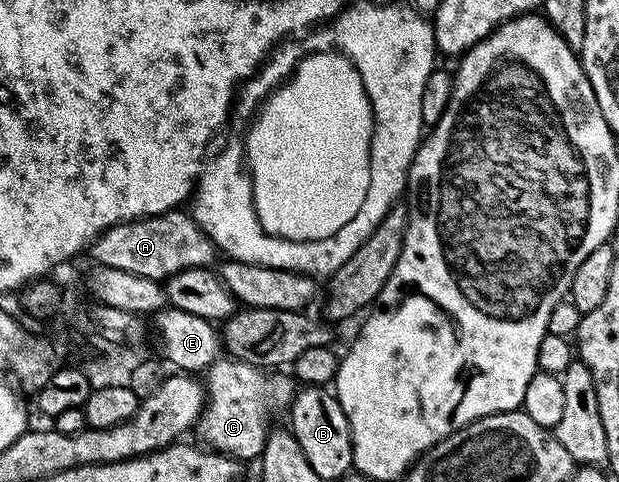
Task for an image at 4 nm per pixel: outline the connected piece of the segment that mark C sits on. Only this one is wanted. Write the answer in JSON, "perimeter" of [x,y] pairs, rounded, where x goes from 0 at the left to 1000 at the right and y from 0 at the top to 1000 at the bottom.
{"perimeter":[[[349,747],[331,772],[334,836],[328,842],[318,882],[318,898],[330,913],[323,915],[336,932],[362,940],[388,959],[417,956],[433,927],[431,886],[438,880],[438,861],[456,846],[459,853],[480,811],[468,778],[444,778],[451,776],[439,776],[389,747]]]}

